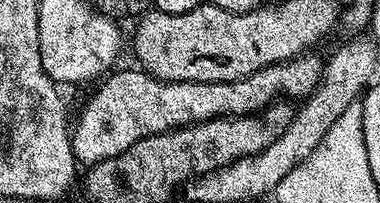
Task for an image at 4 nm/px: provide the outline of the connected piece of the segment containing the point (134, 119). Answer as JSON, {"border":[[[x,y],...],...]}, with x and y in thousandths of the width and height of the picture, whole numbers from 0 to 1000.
{"border":[[[832,271],[737,300],[726,320],[689,330],[689,350],[668,350],[655,379],[584,409],[429,399],[366,330],[308,335],[261,404],[263,443],[224,507],[211,581],[203,596],[197,581],[187,621],[189,739],[200,788],[213,818],[239,823],[300,764],[321,764],[321,744],[363,704],[363,685],[408,655],[445,655],[450,635],[524,611],[568,576],[679,557],[729,493],[726,458],[750,458],[745,473],[758,488],[808,488],[842,419],[847,374],[847,300],[821,276]]]}

